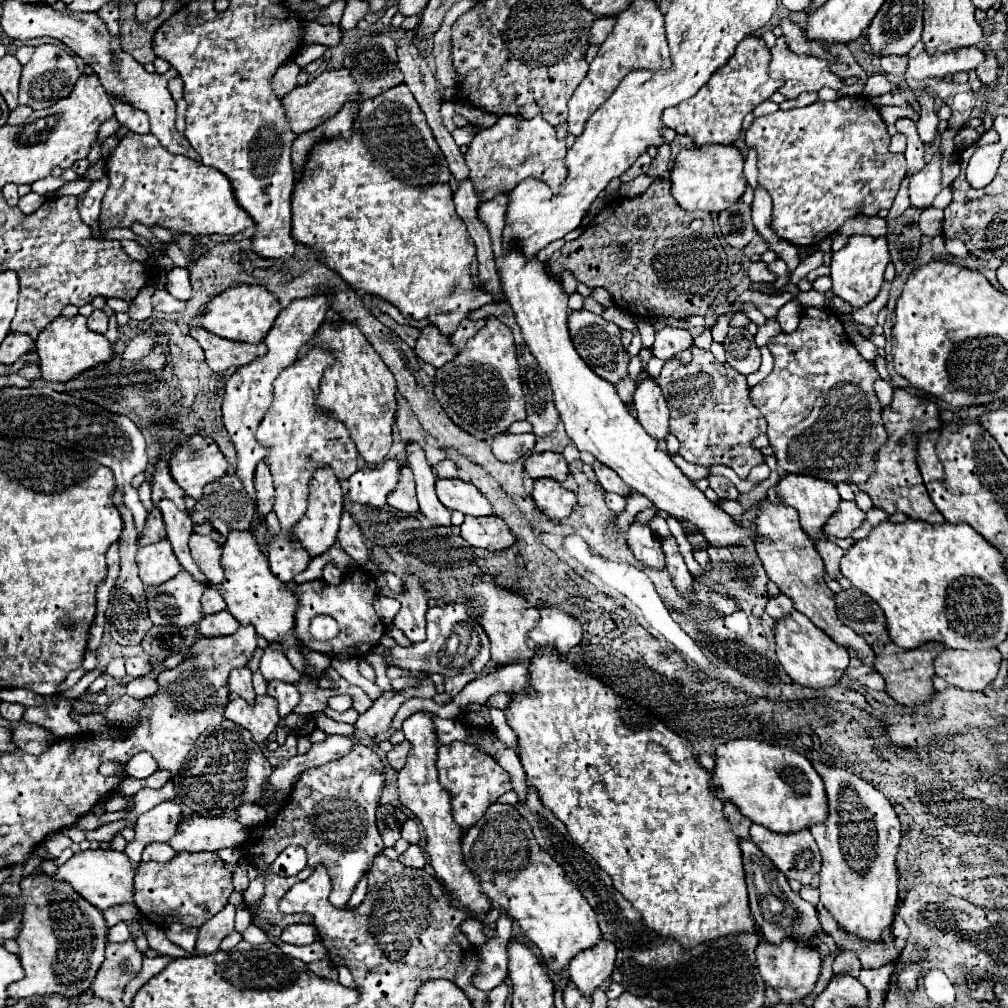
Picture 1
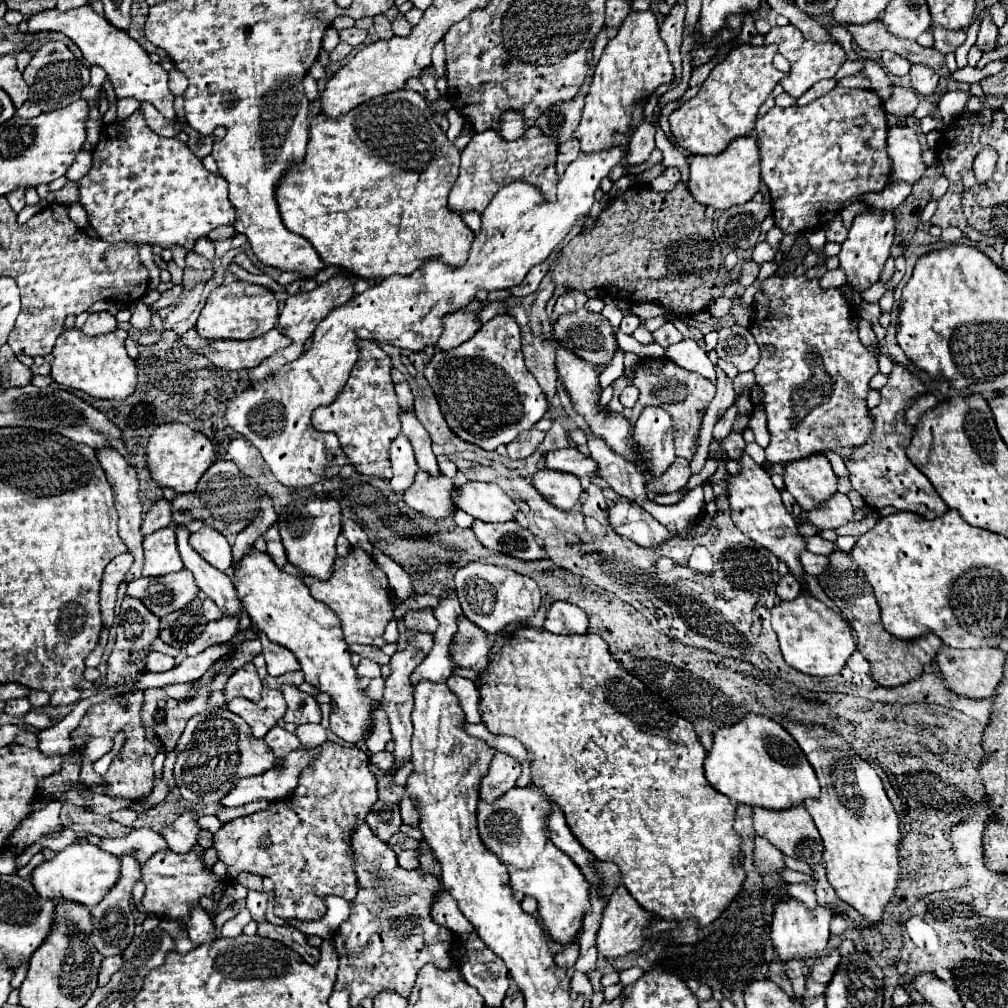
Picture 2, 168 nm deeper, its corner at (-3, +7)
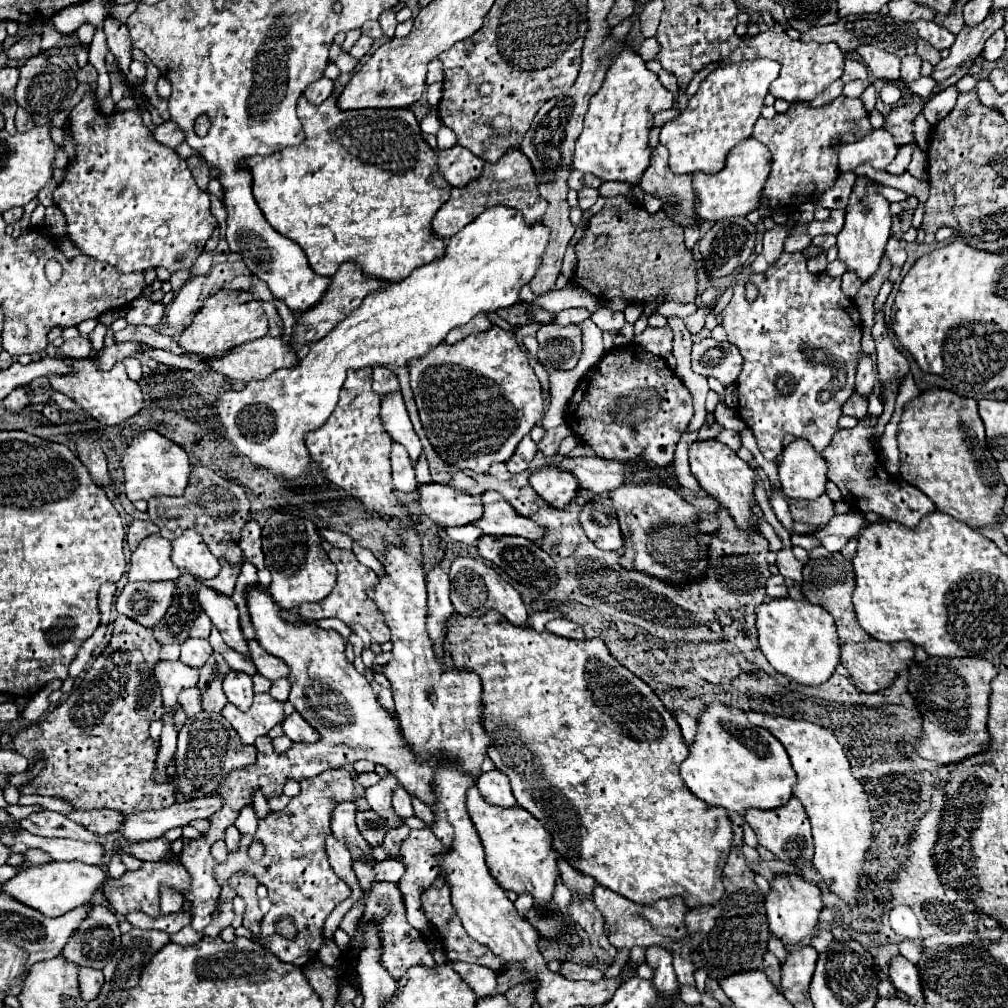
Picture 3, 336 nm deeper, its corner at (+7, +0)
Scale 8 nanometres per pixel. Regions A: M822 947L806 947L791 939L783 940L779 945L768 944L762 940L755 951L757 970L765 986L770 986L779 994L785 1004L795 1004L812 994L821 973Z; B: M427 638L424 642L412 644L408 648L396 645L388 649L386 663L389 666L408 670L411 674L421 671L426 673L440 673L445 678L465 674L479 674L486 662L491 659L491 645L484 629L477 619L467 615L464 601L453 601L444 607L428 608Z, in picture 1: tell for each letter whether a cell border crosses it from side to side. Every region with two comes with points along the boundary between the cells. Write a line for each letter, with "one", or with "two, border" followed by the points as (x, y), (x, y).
A: one
B: one

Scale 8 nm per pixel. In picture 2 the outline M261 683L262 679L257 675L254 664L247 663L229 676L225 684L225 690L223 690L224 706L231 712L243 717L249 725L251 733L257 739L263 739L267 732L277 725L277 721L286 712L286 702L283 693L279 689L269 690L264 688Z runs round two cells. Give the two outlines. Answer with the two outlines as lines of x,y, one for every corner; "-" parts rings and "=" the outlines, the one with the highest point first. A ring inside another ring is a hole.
244,664
229,676
225,690
223,690
224,704
236,697
247,698
250,702
259,702
262,691
261,683
262,679
257,675
254,664
=
262,687
260,696
259,702
250,702
247,698
236,697
224,704
231,712
245,719
251,733
257,739
263,739
286,712
286,702
279,689
269,690

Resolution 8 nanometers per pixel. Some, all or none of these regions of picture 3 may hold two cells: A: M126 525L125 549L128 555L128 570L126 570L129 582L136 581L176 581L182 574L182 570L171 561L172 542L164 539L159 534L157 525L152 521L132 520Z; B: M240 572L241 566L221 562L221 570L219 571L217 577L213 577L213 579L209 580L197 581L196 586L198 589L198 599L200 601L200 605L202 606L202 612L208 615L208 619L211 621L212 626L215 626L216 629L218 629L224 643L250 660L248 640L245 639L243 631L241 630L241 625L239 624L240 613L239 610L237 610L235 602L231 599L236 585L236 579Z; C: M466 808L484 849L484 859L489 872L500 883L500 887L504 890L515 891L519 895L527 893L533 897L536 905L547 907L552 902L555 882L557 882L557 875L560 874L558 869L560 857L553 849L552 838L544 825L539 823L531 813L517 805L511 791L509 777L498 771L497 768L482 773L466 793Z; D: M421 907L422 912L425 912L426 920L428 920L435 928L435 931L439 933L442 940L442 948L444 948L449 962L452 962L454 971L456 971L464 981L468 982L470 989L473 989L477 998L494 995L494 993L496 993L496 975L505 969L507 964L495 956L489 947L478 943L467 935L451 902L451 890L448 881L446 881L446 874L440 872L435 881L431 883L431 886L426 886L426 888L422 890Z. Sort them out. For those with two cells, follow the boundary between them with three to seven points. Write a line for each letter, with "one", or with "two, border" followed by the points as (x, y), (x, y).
A: two, border (158, 534), (149, 534), (129, 553)
B: two, border (201, 581), (206, 587), (230, 597)
C: two, border (475, 783), (480, 794), (492, 804), (506, 807), (517, 805)
D: two, border (452, 962), (463, 961), (483, 964), (496, 973)

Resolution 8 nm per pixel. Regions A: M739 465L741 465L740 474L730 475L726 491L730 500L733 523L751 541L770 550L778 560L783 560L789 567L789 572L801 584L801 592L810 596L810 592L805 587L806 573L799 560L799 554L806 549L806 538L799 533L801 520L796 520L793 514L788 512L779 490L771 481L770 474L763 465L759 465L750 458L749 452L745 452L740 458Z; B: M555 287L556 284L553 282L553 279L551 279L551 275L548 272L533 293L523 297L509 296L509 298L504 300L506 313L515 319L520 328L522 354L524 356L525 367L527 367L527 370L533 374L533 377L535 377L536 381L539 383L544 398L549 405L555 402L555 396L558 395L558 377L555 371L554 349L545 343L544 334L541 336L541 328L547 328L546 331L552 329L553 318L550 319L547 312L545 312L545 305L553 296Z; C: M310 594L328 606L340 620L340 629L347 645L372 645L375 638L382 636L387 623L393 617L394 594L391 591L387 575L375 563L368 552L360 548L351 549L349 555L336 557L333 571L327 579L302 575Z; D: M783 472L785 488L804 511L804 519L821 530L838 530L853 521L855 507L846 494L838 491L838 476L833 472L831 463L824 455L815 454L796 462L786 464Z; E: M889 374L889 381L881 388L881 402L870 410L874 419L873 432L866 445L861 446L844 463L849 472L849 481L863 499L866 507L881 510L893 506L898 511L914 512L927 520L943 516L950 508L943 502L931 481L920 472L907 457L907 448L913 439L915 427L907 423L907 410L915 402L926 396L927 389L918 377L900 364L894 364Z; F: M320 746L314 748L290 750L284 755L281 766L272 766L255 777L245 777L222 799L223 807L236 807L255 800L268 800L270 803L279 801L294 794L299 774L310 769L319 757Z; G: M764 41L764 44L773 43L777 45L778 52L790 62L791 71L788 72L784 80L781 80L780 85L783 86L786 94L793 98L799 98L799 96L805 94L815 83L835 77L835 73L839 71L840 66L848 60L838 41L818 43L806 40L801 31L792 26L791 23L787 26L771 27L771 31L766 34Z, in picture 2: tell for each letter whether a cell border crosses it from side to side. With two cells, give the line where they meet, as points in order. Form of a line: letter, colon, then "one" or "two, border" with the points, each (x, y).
A: one
B: one
C: one
D: two, border (838, 491), (821, 505), (804, 514)
E: one
F: one
G: one

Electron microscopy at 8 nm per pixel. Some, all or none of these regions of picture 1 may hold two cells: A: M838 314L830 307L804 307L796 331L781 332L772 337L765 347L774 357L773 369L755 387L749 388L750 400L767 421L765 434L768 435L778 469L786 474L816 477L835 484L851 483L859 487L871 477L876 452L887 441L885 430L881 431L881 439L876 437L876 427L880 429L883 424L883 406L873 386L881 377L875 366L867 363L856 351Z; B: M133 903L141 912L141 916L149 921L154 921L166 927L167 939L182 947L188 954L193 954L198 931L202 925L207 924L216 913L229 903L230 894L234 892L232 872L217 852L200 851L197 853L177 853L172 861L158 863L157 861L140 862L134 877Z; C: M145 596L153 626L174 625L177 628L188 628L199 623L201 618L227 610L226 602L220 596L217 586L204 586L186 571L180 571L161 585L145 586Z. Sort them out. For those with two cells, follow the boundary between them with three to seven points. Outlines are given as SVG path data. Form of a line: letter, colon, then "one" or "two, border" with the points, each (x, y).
A: one
B: two, border (166, 927), (173, 923), (183, 923), (198, 928)
C: two, border (207, 586), (199, 600), (201, 617)

